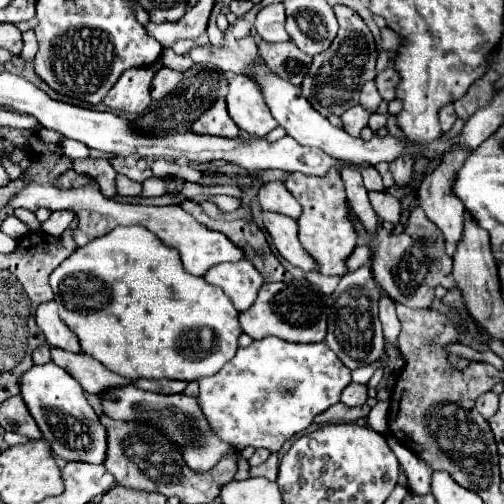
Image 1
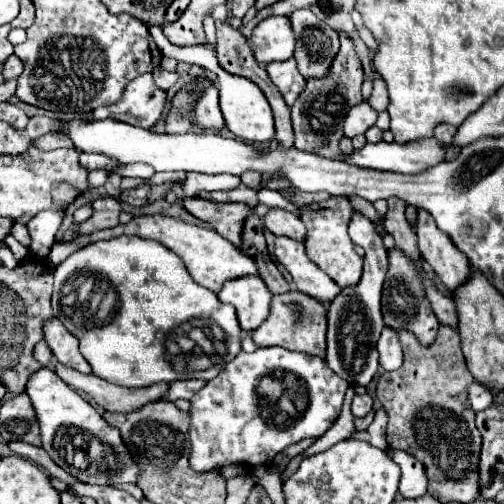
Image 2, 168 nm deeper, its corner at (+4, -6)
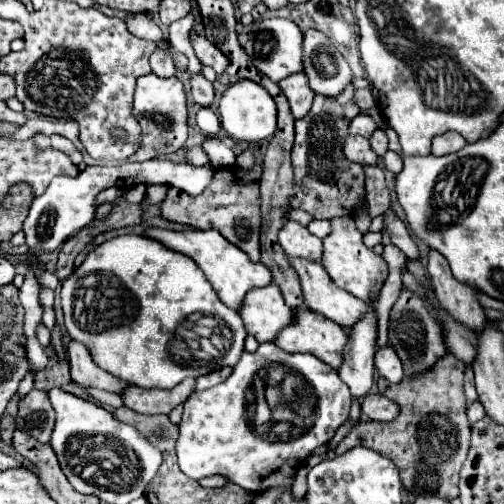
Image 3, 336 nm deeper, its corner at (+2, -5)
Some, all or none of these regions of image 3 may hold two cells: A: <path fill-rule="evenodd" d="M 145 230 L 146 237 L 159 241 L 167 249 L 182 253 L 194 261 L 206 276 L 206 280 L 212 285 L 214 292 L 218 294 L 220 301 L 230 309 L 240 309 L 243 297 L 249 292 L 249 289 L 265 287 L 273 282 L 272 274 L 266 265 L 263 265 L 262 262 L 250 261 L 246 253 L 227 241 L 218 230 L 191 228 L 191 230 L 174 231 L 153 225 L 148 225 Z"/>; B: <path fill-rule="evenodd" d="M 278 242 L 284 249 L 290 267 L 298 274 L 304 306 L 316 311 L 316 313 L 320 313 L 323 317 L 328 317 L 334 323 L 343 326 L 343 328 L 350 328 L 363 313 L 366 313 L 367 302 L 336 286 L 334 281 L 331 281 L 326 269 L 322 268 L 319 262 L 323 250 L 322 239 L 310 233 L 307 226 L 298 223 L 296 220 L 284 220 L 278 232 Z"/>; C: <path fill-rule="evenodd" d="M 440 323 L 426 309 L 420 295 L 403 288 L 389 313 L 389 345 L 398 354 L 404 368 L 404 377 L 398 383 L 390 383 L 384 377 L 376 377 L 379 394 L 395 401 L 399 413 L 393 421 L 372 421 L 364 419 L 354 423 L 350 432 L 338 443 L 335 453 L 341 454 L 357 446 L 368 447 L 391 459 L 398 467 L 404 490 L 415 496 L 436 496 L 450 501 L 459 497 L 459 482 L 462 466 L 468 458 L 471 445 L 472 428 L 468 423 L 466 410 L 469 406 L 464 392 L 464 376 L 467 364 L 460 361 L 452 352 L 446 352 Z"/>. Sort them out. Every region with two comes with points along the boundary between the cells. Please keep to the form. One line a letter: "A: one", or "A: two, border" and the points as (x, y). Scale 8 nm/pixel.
A: one
B: two, border (288, 259), (294, 256), (302, 256), (318, 262)
C: two, border (446, 353), (440, 356), (423, 372), (405, 374)

